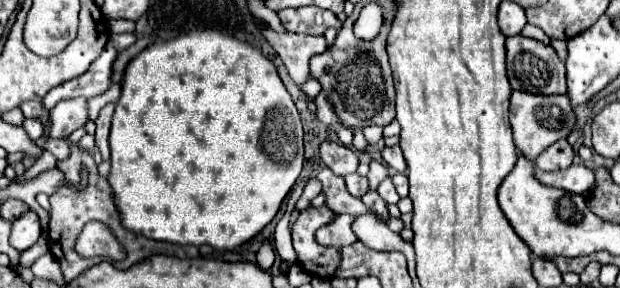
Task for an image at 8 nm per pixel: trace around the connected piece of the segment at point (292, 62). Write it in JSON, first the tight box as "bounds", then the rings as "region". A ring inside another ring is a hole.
{"bounds":[264,29,326,87],"region":[[[272,29],[264,31],[264,37],[272,45],[272,49],[284,61],[290,77],[300,87],[310,79],[310,59],[316,53],[326,51],[324,37],[310,37],[310,35],[296,35],[296,33],[274,33]]]}

